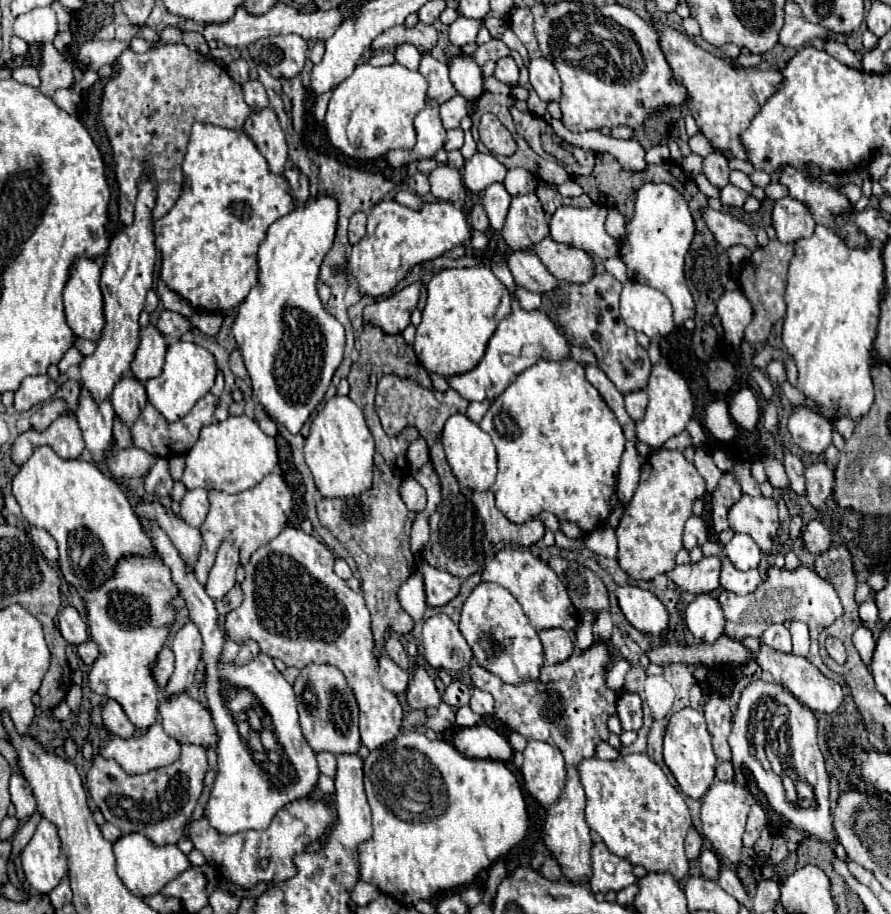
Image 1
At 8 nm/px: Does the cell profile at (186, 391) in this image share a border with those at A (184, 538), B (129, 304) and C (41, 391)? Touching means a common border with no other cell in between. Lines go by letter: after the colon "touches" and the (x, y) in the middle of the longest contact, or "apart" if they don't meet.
A: apart
B: apart
C: apart

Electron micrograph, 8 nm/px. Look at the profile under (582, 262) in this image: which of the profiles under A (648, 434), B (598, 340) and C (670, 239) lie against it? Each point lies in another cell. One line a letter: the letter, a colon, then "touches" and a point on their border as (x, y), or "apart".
A: apart
B: touches (584, 283)
C: apart

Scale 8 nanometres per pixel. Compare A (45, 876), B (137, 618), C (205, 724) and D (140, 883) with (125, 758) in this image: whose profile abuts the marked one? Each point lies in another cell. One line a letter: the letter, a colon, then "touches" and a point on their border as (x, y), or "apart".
A: apart
B: touches (150, 725)
C: touches (168, 734)
D: apart

